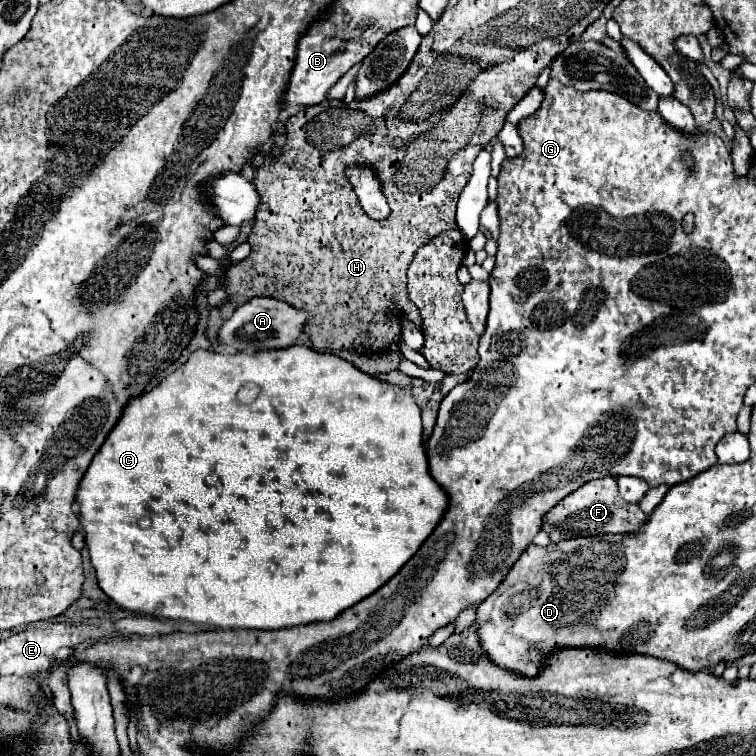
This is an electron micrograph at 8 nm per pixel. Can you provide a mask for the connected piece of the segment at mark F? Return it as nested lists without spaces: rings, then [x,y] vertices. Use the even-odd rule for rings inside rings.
[[[602,477],[588,481],[566,499],[562,499],[552,511],[544,515],[544,531],[550,535],[552,543],[572,539],[572,537],[586,537],[586,535],[606,535],[606,533],[630,533],[638,531],[648,521],[648,515],[640,511],[638,505],[632,505],[618,495],[616,479]]]

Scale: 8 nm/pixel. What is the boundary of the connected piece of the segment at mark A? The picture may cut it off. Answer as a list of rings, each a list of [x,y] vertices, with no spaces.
[[[252,297],[248,303],[234,309],[234,313],[222,323],[218,331],[218,343],[232,351],[262,351],[262,349],[284,349],[294,345],[302,335],[302,327],[308,315],[294,309],[292,305],[272,297]]]

